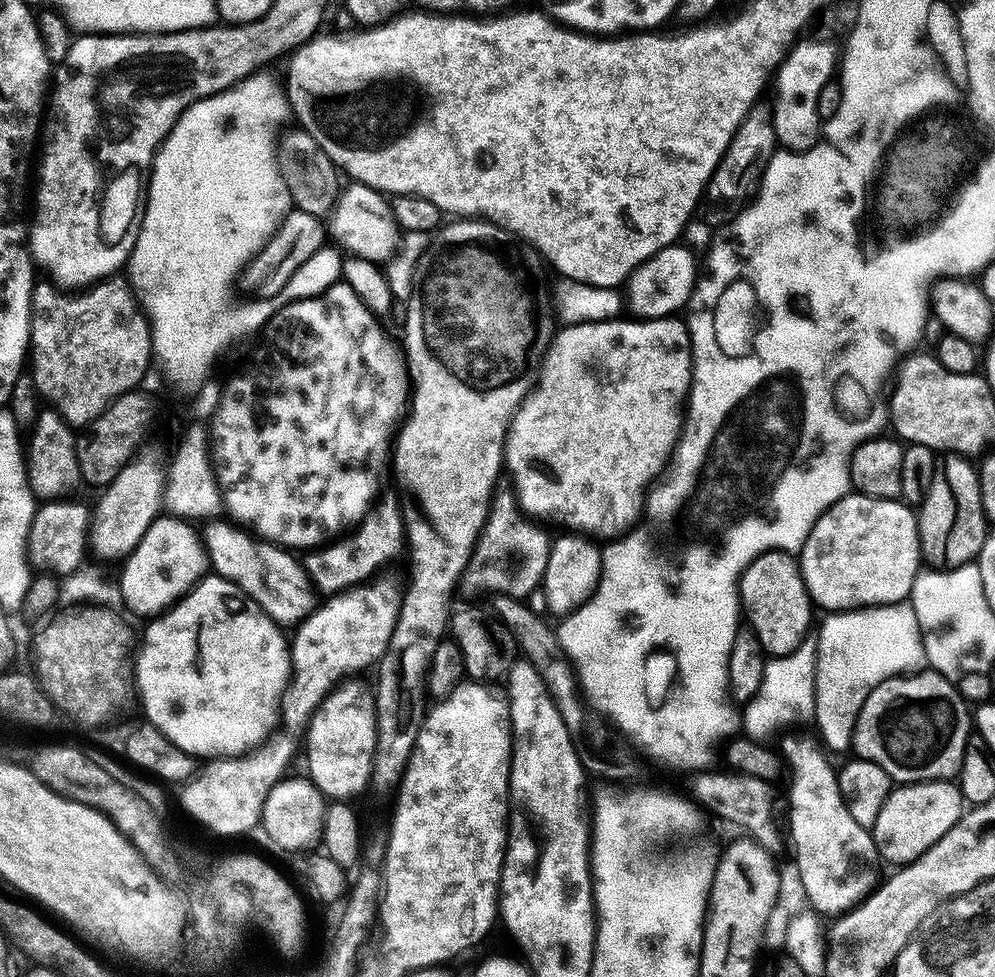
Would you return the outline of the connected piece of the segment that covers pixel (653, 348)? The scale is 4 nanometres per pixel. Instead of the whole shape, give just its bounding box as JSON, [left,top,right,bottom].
[504,315,692,542]

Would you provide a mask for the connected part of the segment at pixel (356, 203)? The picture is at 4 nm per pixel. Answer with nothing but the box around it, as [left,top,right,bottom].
[326,182,401,262]

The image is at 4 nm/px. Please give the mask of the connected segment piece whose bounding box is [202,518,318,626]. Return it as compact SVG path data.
M220 519L205 523L204 530L202 528L202 539L204 548L208 551L211 571L234 582L274 623L281 626L299 625L318 604L317 595L303 565L292 557L295 555L291 551L263 538L257 538L235 523L227 524Z

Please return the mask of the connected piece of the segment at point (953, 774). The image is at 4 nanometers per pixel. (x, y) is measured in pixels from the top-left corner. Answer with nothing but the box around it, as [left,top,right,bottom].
[851,670,970,785]

